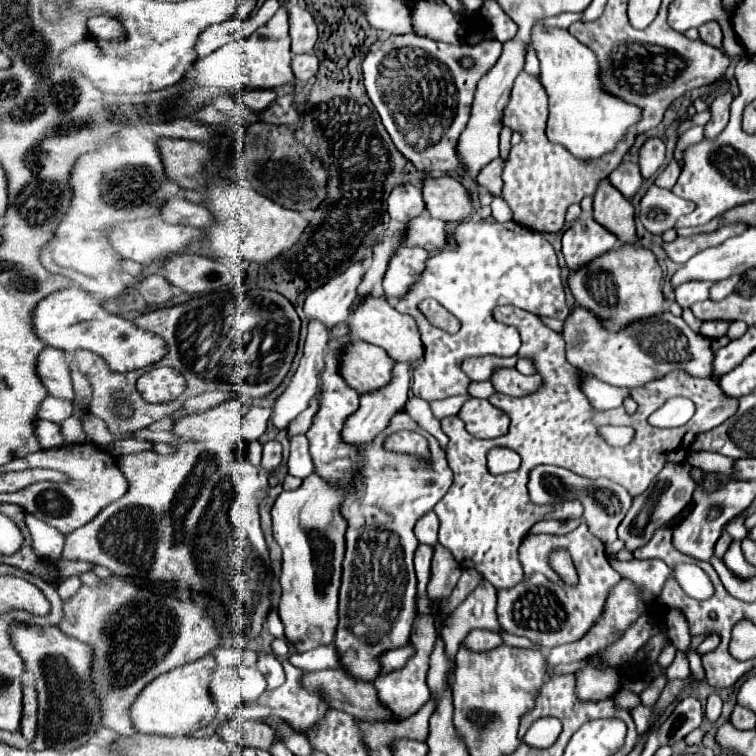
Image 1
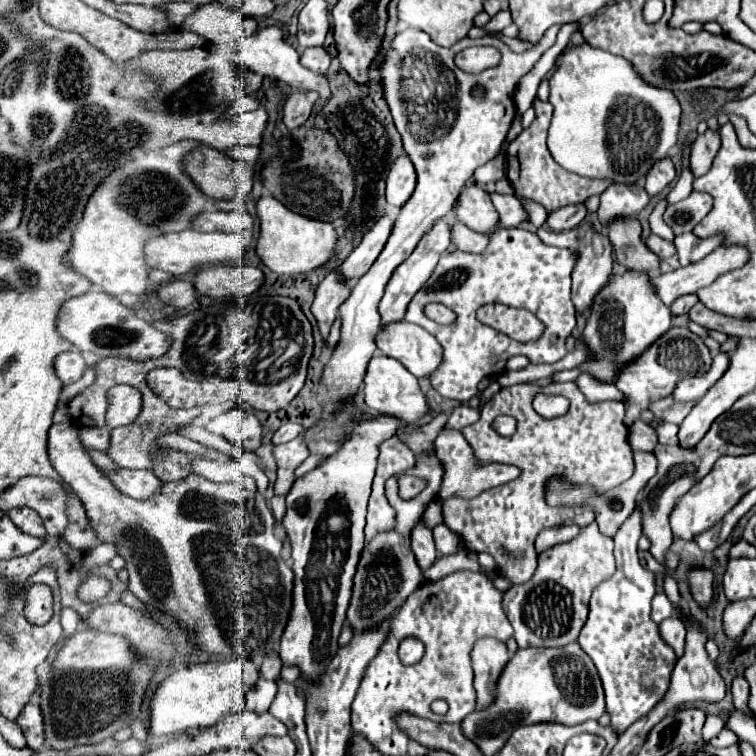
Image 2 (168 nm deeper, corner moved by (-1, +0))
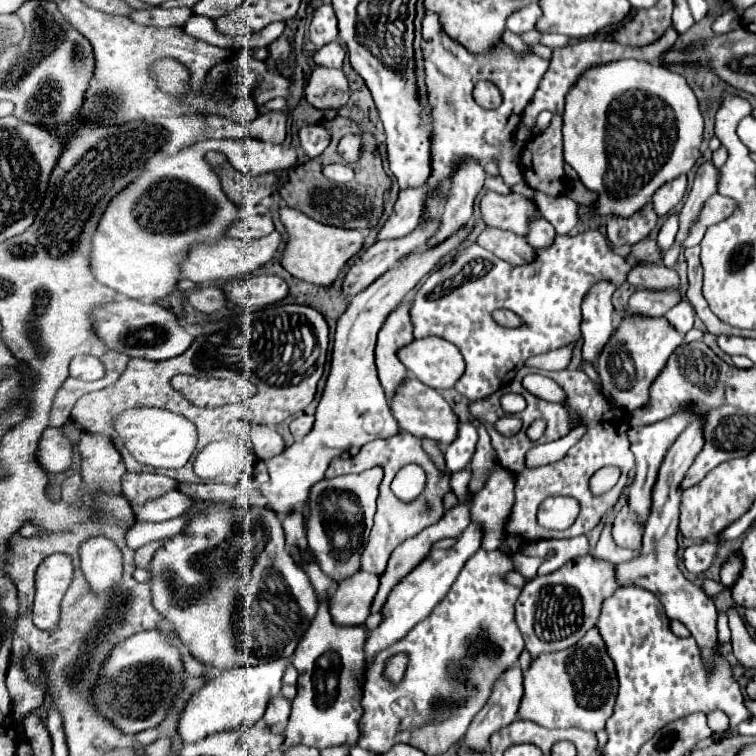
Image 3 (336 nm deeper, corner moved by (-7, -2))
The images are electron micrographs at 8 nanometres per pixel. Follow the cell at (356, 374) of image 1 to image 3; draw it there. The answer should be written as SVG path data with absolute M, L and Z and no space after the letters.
M409 379L405 381L395 399L391 401L391 411L393 417L397 419L399 427L415 437L421 439L431 439L437 443L437 447L443 451L449 443L453 443L453 439L457 439L457 431L459 431L459 417L453 413L453 409L449 407L449 403L431 387L423 385L417 379Z

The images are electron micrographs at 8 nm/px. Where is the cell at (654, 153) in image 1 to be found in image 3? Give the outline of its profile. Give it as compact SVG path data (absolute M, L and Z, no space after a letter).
M681 175L673 183L665 183L655 195L653 195L653 209L657 211L659 217L669 215L681 201L687 191L687 177Z

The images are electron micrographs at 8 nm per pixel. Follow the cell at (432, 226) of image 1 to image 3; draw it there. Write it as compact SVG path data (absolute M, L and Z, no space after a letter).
M485 229L477 243L485 247L487 251L495 253L499 259L511 263L511 265L525 265L533 261L535 249L527 243L525 237L519 237L511 231L501 231L501 229Z

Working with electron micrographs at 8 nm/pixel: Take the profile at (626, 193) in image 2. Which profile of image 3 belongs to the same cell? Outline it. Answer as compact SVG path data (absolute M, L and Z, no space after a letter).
M651 203L645 205L639 213L635 213L629 219L621 217L609 217L607 219L607 239L613 247L623 247L623 245L635 245L641 239L647 239L649 233L657 225L657 213L653 211Z

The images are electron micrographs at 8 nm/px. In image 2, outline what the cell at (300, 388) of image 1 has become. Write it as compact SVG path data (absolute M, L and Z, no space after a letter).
M331 271L319 283L317 293L315 293L315 301L313 301L313 307L311 307L311 313L317 319L319 333L321 333L323 341L327 339L327 333L329 333L329 329L331 329L335 317L337 317L337 311L339 311L341 303L349 297L349 293L351 293L351 287L339 283L335 271Z

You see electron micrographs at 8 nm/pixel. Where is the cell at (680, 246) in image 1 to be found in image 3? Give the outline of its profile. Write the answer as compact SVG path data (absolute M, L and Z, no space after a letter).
M643 239L641 243L635 243L631 251L625 255L625 259L635 259L635 261L645 261L645 263L659 263L661 261L661 251L653 239Z

